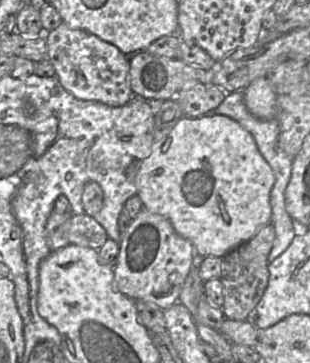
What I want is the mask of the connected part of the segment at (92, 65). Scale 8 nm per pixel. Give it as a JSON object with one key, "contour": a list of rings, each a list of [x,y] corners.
{"contour":[[[62,22],[46,35],[48,59],[52,62],[62,87],[80,100],[97,101],[120,107],[134,96],[129,78],[129,56],[115,45],[81,29],[71,29]]]}

